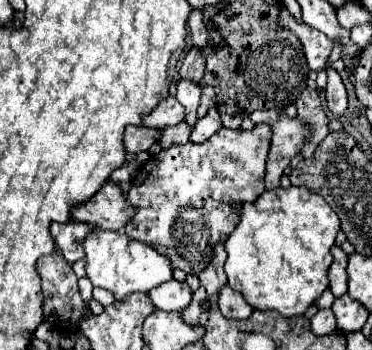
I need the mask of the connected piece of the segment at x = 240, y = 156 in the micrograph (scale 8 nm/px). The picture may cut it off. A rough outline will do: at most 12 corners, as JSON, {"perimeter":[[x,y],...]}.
{"perimeter":[[271,128],[161,150],[125,234],[199,274],[263,192]]}

